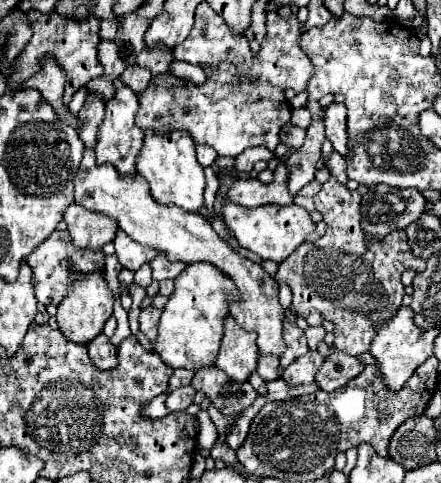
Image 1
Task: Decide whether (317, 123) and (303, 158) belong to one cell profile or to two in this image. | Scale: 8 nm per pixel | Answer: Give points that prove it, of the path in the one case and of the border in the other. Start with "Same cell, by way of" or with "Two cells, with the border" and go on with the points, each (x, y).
Same cell, by way of (315, 141)

